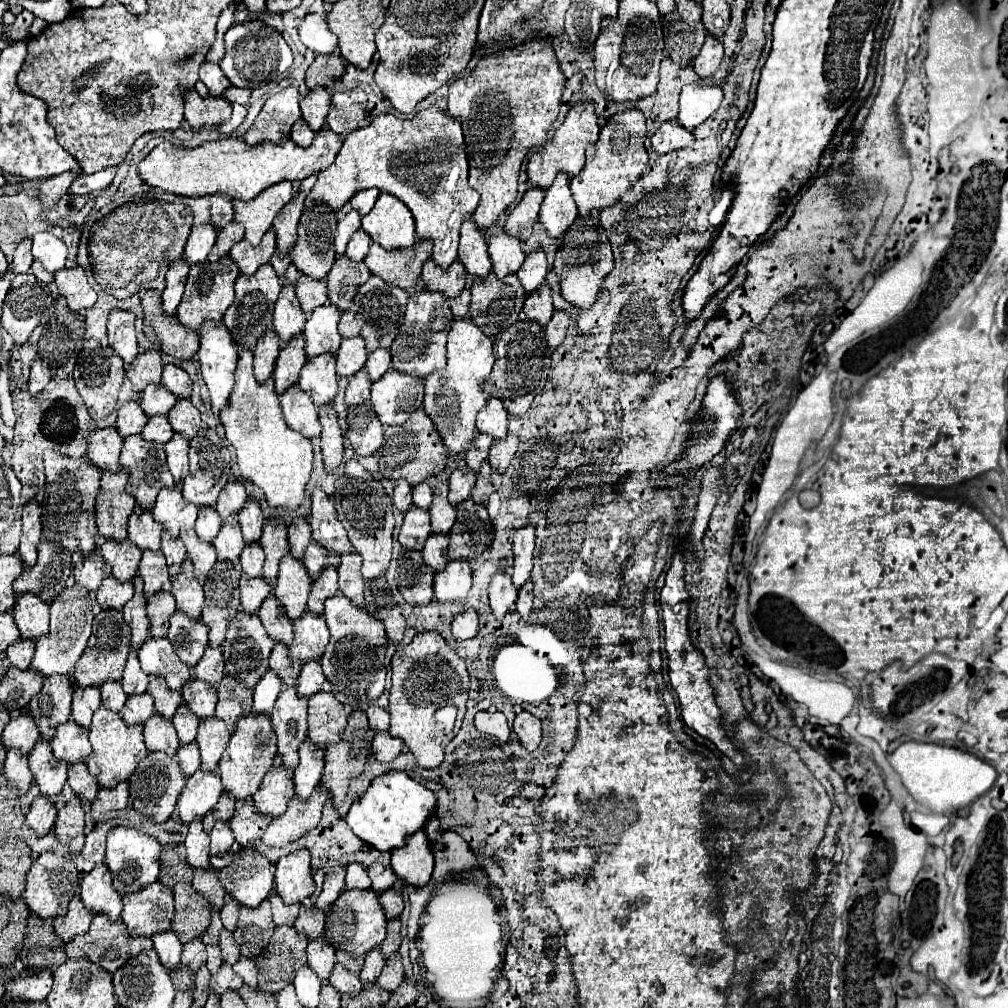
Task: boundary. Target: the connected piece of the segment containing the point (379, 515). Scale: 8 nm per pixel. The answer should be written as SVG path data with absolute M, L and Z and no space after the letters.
M349 459L343 463L341 475L335 483L335 509L339 521L347 529L351 545L363 557L363 567L361 567L363 579L375 579L383 575L392 557L393 527L395 527L393 505L381 481L375 479L357 459Z

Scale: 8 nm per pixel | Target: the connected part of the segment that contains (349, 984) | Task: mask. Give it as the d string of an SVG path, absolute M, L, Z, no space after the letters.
M335 965L333 971L331 971L331 977L329 977L329 983L339 989L341 993L349 993L349 995L355 995L363 989L363 983L359 979L357 973L349 973L343 965Z

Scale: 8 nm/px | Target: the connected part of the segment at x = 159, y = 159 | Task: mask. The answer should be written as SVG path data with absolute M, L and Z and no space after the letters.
M321 129L307 149L299 147L291 139L285 143L247 145L243 139L237 139L233 135L217 141L201 143L199 147L193 149L185 149L173 143L161 143L145 159L139 161L137 169L139 169L139 177L145 183L153 187L161 187L167 193L185 195L185 197L227 193L239 199L253 199L263 189L275 183L303 181L305 177L323 171L335 161L341 145L343 145L343 135L337 135L331 129Z

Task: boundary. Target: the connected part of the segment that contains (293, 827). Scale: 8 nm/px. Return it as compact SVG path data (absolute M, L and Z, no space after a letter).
M321 785L315 787L315 791L311 793L311 799L303 801L299 797L293 797L287 803L285 813L275 817L269 823L261 841L271 847L283 847L287 843L303 837L307 831L317 827L317 823L321 819L321 809L323 809L327 797L329 797L329 791Z

